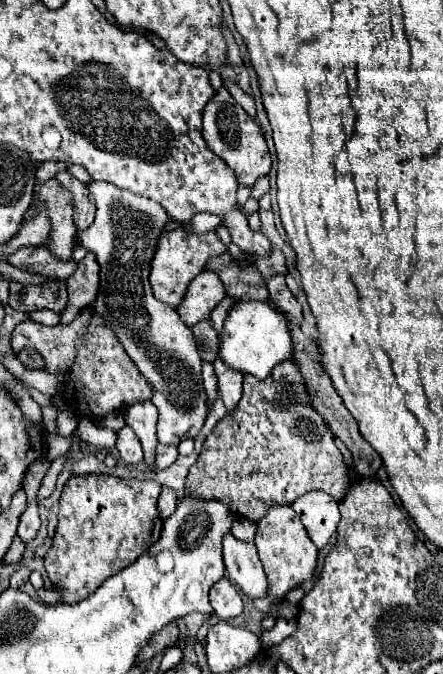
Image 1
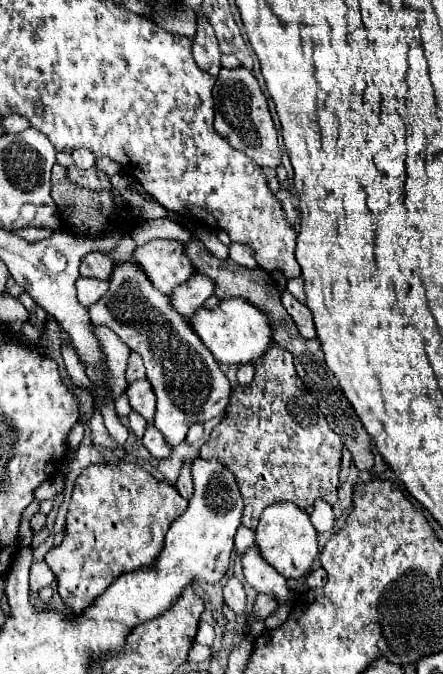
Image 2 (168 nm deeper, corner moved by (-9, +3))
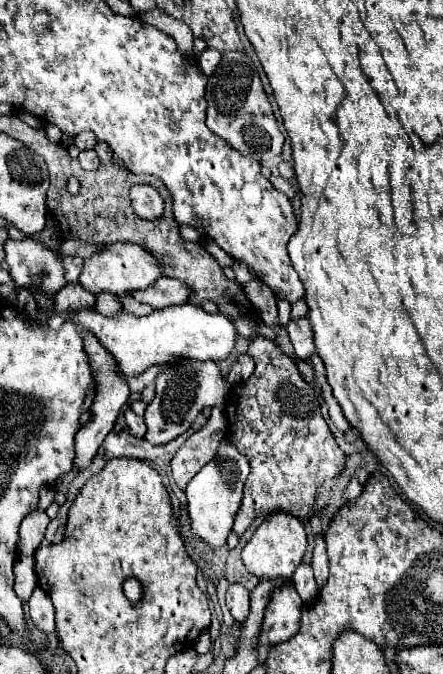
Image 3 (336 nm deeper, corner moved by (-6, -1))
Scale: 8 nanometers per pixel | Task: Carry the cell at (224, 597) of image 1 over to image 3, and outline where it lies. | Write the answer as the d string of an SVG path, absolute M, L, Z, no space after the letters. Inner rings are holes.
M235 583L227 589L227 607L231 611L231 615L235 617L235 621L245 621L249 615L249 591Z

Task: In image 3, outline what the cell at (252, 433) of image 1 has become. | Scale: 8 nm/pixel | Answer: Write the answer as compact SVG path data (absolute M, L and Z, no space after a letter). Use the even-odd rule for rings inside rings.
M255 337L247 353L255 361L255 371L245 383L239 383L231 389L229 403L225 407L225 415L231 431L229 439L243 455L249 457L251 463L251 475L247 477L243 501L235 515L235 525L233 525L233 531L237 535L243 535L247 527L253 523L253 519L263 517L267 515L267 511L275 511L275 509L283 509L295 517L305 519L315 503L317 487L327 479L339 475L345 469L345 461L347 461L347 455L337 445L331 429L323 419L321 403L315 397L313 387L303 381L293 359L265 337Z

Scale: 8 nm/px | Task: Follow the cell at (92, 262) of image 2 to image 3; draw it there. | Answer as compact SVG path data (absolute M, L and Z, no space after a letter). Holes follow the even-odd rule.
M63 257L63 267L65 267L65 279L69 283L75 283L79 279L79 273L83 269L83 259L81 257Z

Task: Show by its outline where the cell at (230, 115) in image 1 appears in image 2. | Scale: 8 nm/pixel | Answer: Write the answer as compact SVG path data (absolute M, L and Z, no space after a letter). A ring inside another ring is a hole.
M240 67L232 71L228 69L220 71L214 85L214 105L216 105L214 129L220 137L224 137L234 149L248 155L262 169L276 169L280 165L282 151L278 147L278 133L270 117L266 97L262 95L258 81L248 69Z

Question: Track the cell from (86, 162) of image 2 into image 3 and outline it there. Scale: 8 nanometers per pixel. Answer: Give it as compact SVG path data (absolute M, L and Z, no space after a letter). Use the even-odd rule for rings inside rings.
M83 131L81 135L75 137L75 145L83 151L83 149L93 149L97 143L97 137L93 137L91 131Z

